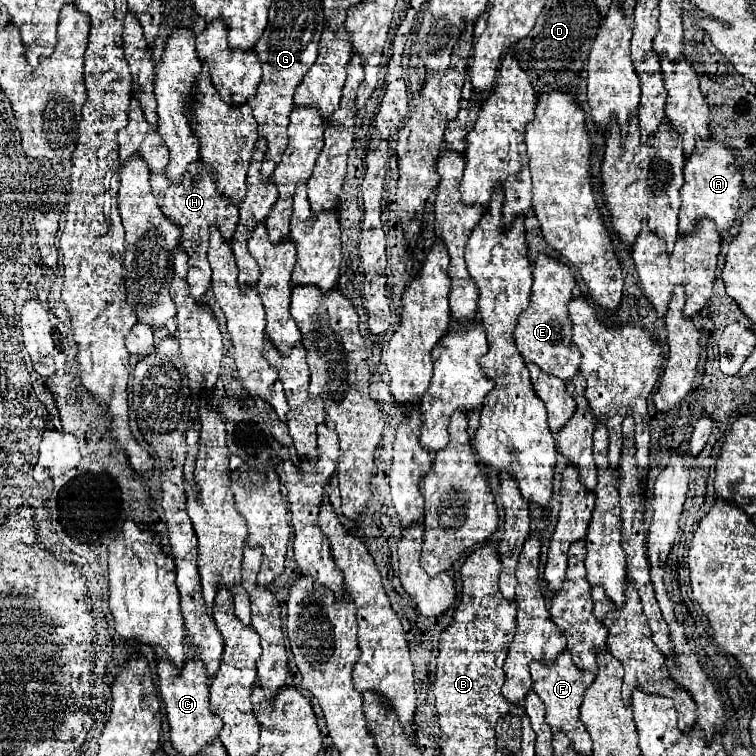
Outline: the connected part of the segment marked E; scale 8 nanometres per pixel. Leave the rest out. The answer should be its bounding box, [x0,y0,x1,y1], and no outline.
[515,254,581,380]

